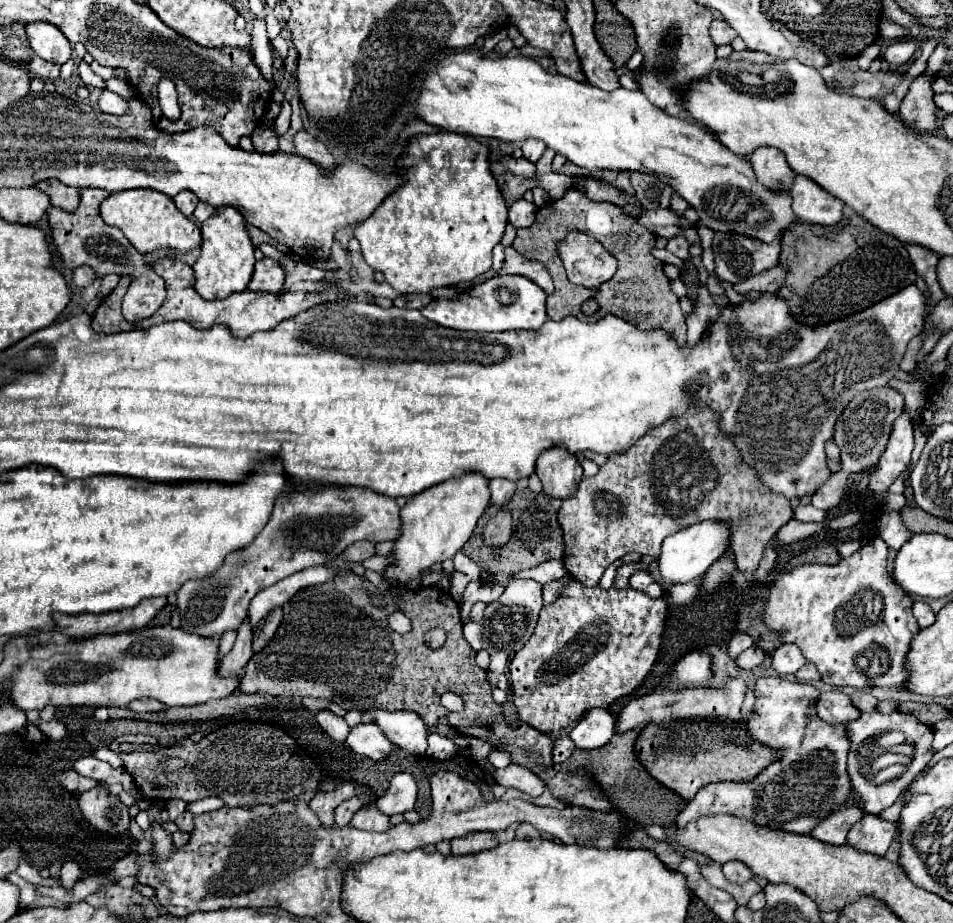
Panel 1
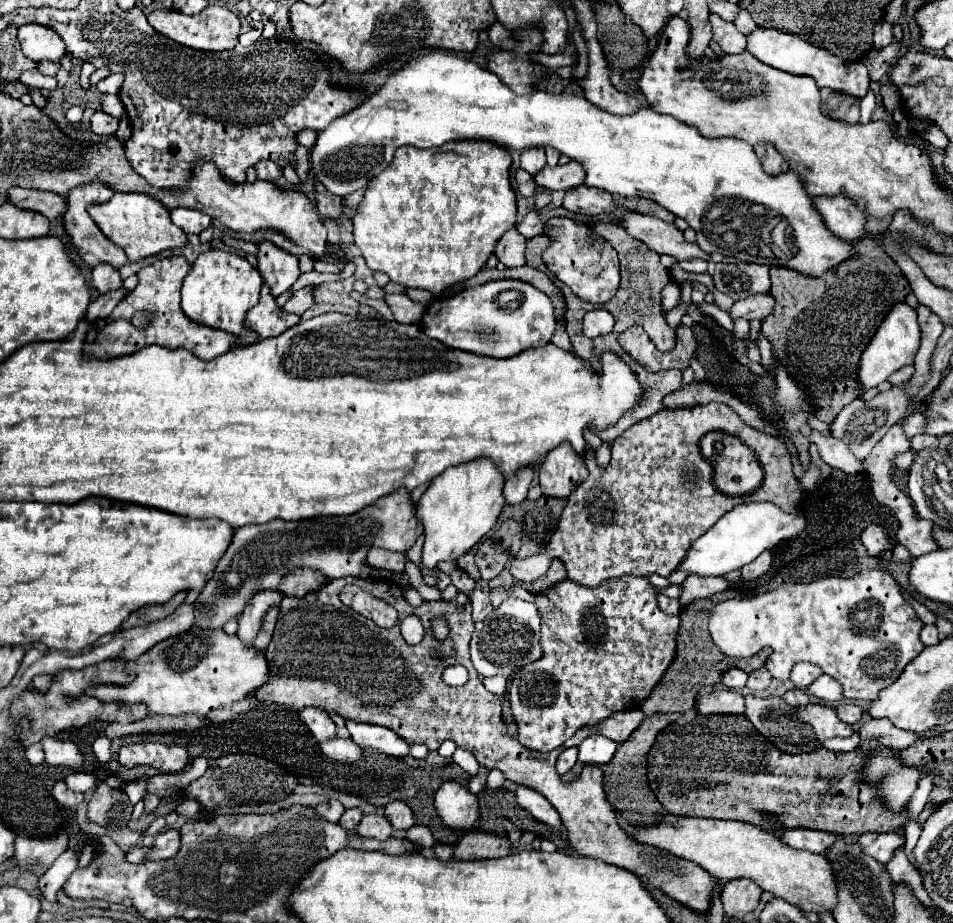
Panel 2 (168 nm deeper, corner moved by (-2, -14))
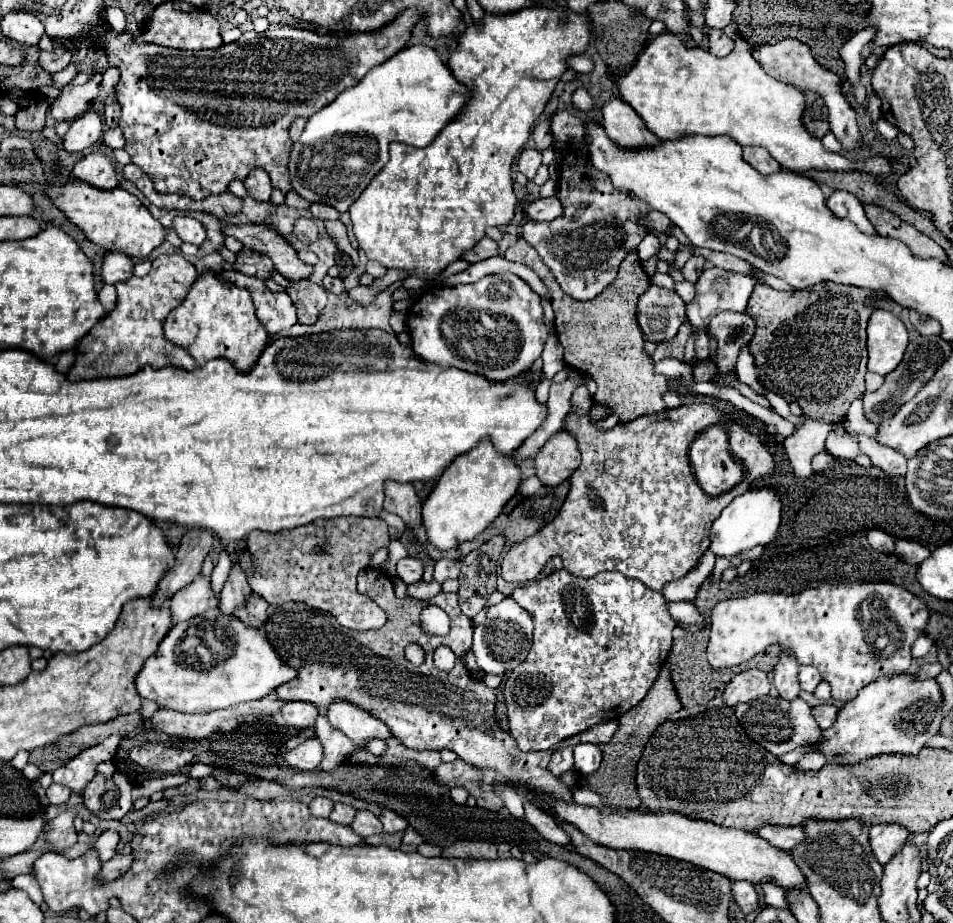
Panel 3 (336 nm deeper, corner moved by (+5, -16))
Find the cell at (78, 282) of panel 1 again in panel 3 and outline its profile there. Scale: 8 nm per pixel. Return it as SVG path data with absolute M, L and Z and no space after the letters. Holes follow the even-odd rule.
M106 252L102 260L102 282L104 284L118 284L126 282L132 276L132 258L122 252Z

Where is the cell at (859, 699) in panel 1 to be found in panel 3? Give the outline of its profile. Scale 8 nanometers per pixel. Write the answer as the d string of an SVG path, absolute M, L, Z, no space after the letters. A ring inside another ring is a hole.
M820 704L820 706L812 708L812 714L814 714L816 722L826 730L826 728L834 726L836 716L838 716L838 706L834 706L834 704Z

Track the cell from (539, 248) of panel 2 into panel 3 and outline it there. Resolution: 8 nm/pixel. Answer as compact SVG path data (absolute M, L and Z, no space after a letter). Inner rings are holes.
M518 238L518 242L506 250L504 258L526 264L546 284L548 296L552 298L552 308L556 312L556 332L560 344L564 346L564 360L568 366L592 376L598 382L598 392L592 396L596 404L602 404L610 414L616 414L620 424L636 420L644 414L662 412L666 408L662 394L668 388L668 380L666 376L654 372L654 362L644 350L646 336L642 328L638 328L638 298L650 288L650 278L644 272L636 250L626 254L616 280L606 288L606 292L590 302L578 302L566 296L552 272L542 264L540 256L526 240Z

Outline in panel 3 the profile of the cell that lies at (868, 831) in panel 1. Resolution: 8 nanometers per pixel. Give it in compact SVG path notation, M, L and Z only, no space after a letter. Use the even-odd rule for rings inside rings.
M872 826L870 828L870 848L872 848L872 854L874 858L880 862L880 864L888 864L894 854L898 852L898 848L902 848L908 840L908 832L902 828L902 826Z

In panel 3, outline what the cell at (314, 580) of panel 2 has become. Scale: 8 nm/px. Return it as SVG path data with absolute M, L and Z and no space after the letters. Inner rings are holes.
M332 518L332 520L314 520L306 526L294 528L294 530L284 530L284 532L250 532L246 536L246 544L254 556L258 556L258 572L254 572L254 580L250 582L250 588L260 594L270 606L280 606L284 602L296 600L296 602L306 602L312 608L320 608L330 612L342 626L352 628L352 630L374 630L380 628L386 622L386 614L374 600L368 596L358 594L356 590L356 576L362 568L368 566L370 554L376 552L380 546L388 546L388 524L380 518ZM314 544L330 544L330 552L326 556L314 556L310 548Z

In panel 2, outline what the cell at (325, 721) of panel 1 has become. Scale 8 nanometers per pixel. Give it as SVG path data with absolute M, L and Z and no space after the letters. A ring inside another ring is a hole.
M303 708L303 710L299 710L299 718L309 728L309 732L315 736L315 740L329 740L335 736L337 728L325 710Z

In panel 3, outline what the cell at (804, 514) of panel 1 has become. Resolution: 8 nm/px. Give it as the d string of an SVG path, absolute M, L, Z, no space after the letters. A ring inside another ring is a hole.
M762 488L736 496L722 514L714 520L710 530L710 550L716 558L736 558L754 546L770 544L780 528L780 500L774 490Z

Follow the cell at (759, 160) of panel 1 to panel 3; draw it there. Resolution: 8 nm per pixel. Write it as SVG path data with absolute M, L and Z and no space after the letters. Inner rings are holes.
M746 146L744 148L744 160L748 164L752 164L758 172L762 174L772 174L772 172L778 172L782 166L770 156L768 150L764 148L752 148L752 146Z

